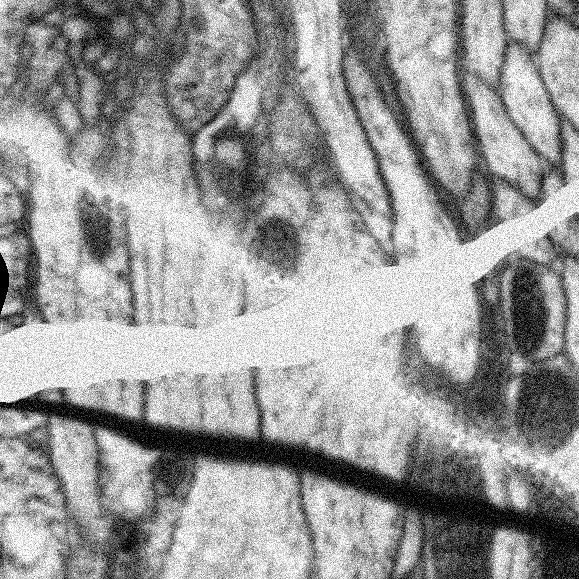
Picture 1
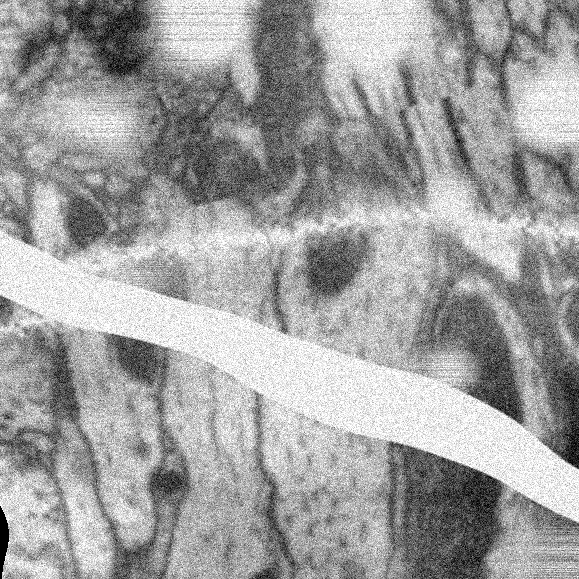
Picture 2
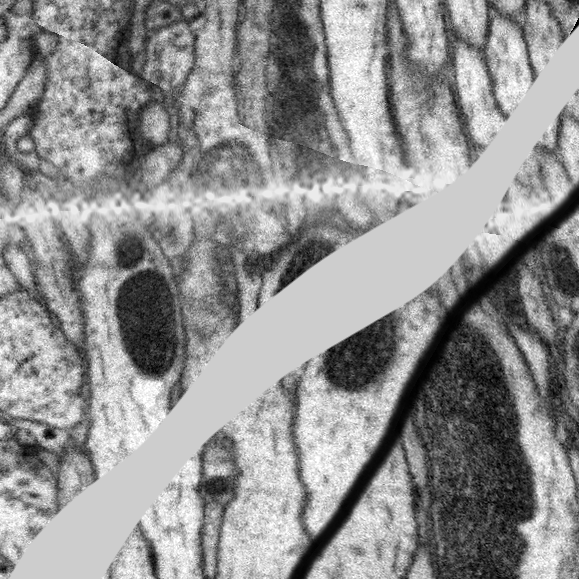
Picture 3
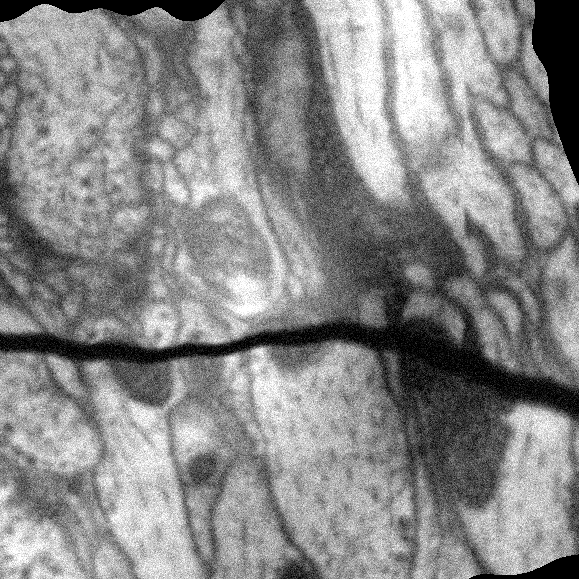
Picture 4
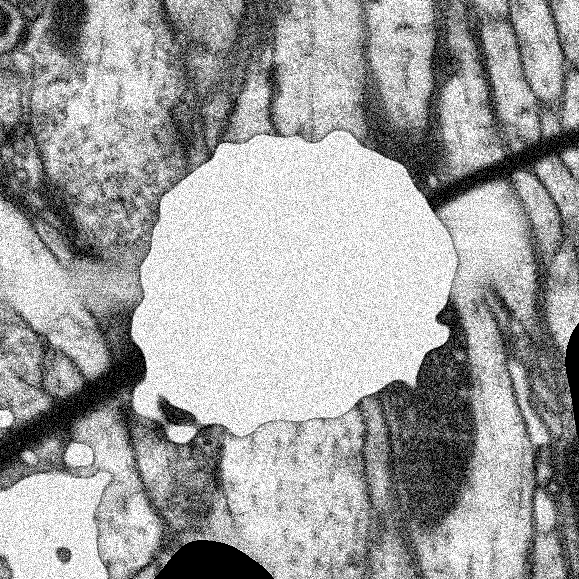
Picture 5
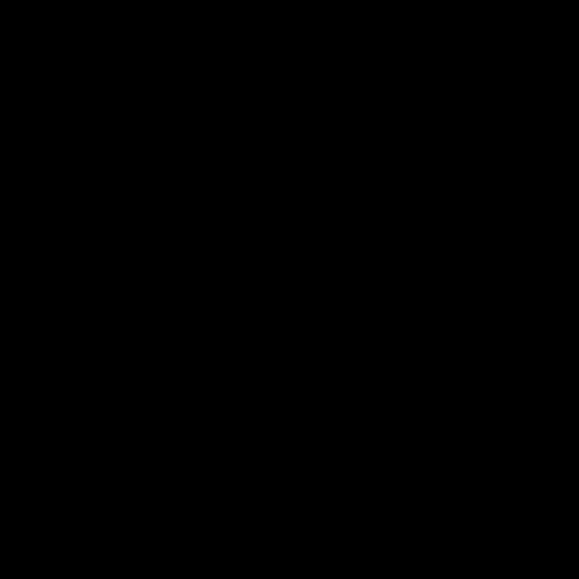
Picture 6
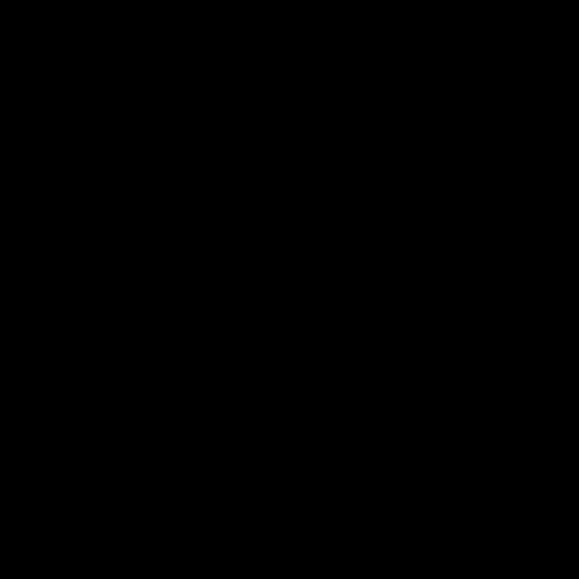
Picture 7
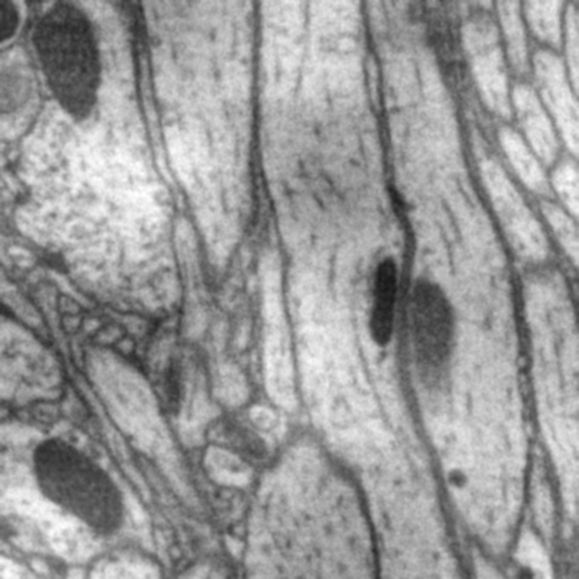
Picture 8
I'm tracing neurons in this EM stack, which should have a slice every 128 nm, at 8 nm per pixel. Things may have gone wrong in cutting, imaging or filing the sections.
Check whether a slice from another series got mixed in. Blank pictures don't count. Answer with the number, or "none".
none

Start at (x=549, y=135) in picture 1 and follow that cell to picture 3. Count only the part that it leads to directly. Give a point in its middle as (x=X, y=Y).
(x=513, y=80)

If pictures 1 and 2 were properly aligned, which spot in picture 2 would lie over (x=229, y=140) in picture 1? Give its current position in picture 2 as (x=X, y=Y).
(x=235, y=135)

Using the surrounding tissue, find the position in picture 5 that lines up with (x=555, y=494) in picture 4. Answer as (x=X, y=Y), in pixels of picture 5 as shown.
(x=507, y=570)

